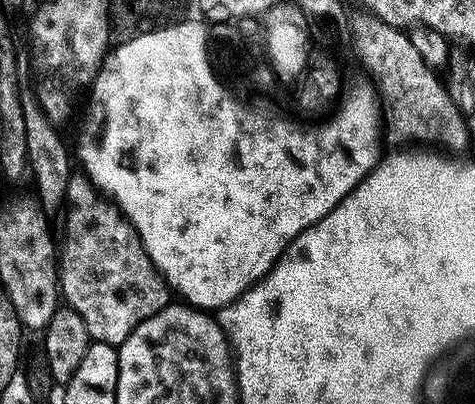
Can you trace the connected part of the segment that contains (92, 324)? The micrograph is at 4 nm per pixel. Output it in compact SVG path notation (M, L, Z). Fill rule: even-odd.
M120 217L111 222L71 222L71 242L62 239L61 265L57 270L61 298L85 320L96 342L118 347L149 316L164 310L173 294L145 252L131 223Z

